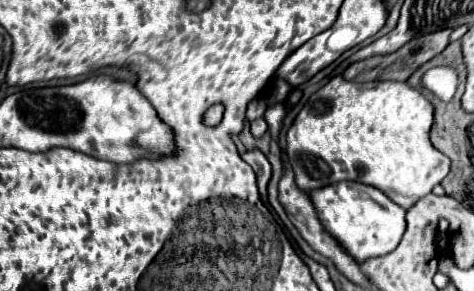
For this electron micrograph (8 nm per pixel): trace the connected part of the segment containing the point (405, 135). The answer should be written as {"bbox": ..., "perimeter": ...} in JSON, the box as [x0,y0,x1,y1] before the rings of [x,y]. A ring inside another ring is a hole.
{"bbox":[287,76,451,208],"perimeter":[[[333,76],[321,90],[317,90],[315,94],[311,94],[311,98],[307,100],[307,104],[301,108],[301,112],[297,114],[293,126],[289,128],[287,132],[287,160],[293,168],[293,174],[295,174],[295,184],[301,188],[301,190],[311,190],[311,188],[321,188],[321,186],[327,186],[327,184],[333,184],[333,182],[339,182],[339,180],[355,180],[355,182],[363,182],[363,184],[369,184],[369,186],[375,186],[375,188],[381,188],[381,192],[393,200],[397,206],[401,208],[411,208],[419,198],[427,196],[447,174],[449,174],[449,164],[451,160],[439,152],[431,140],[429,140],[429,130],[431,130],[431,124],[433,124],[433,106],[429,104],[429,100],[413,90],[411,86],[407,86],[405,82],[367,82],[367,84],[355,84],[355,82],[347,82],[343,76]]]}

